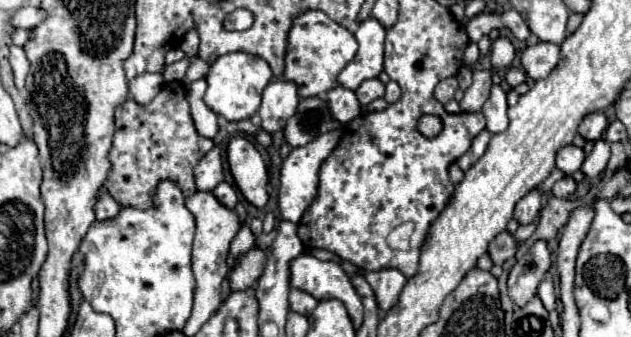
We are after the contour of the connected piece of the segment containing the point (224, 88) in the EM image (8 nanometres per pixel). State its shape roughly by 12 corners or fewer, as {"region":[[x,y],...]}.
{"region":[[231,52],[207,74],[205,104],[227,120],[257,114],[269,64]]}

